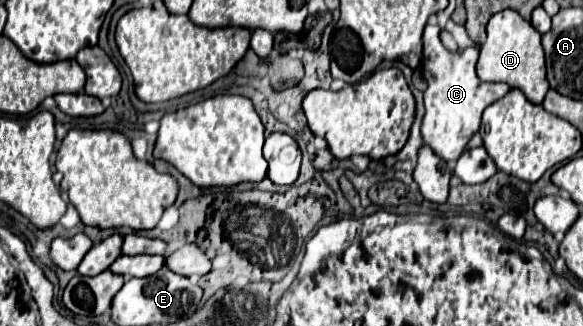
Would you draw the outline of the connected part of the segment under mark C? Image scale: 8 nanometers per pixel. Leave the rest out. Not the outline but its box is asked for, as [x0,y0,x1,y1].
[421,25,511,165]

